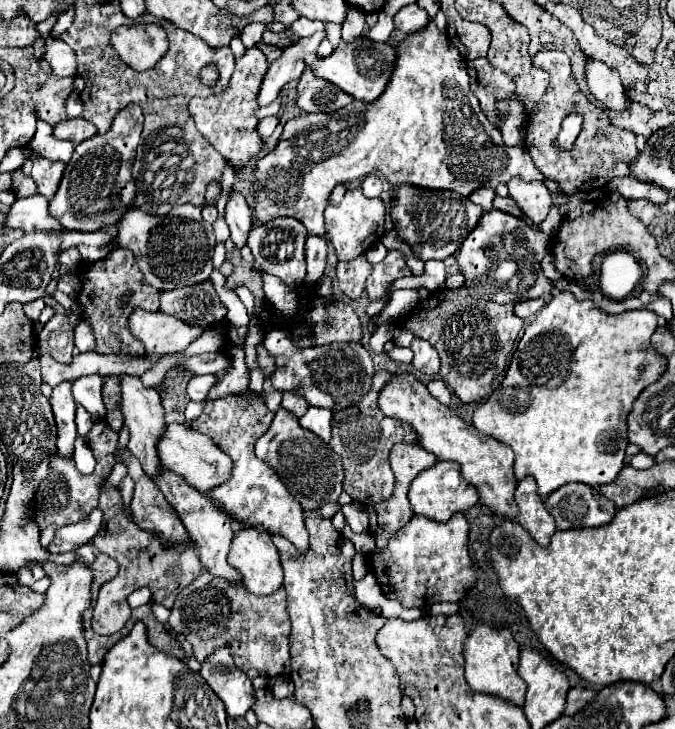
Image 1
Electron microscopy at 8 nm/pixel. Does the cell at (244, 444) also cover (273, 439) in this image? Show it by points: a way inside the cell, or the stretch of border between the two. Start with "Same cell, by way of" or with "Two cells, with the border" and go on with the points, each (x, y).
Two cells, with the border (275, 413), (268, 431), (255, 443), (255, 453), (258, 458), (268, 462), (278, 473), (289, 493), (301, 504), (301, 509), (304, 509), (305, 513)

